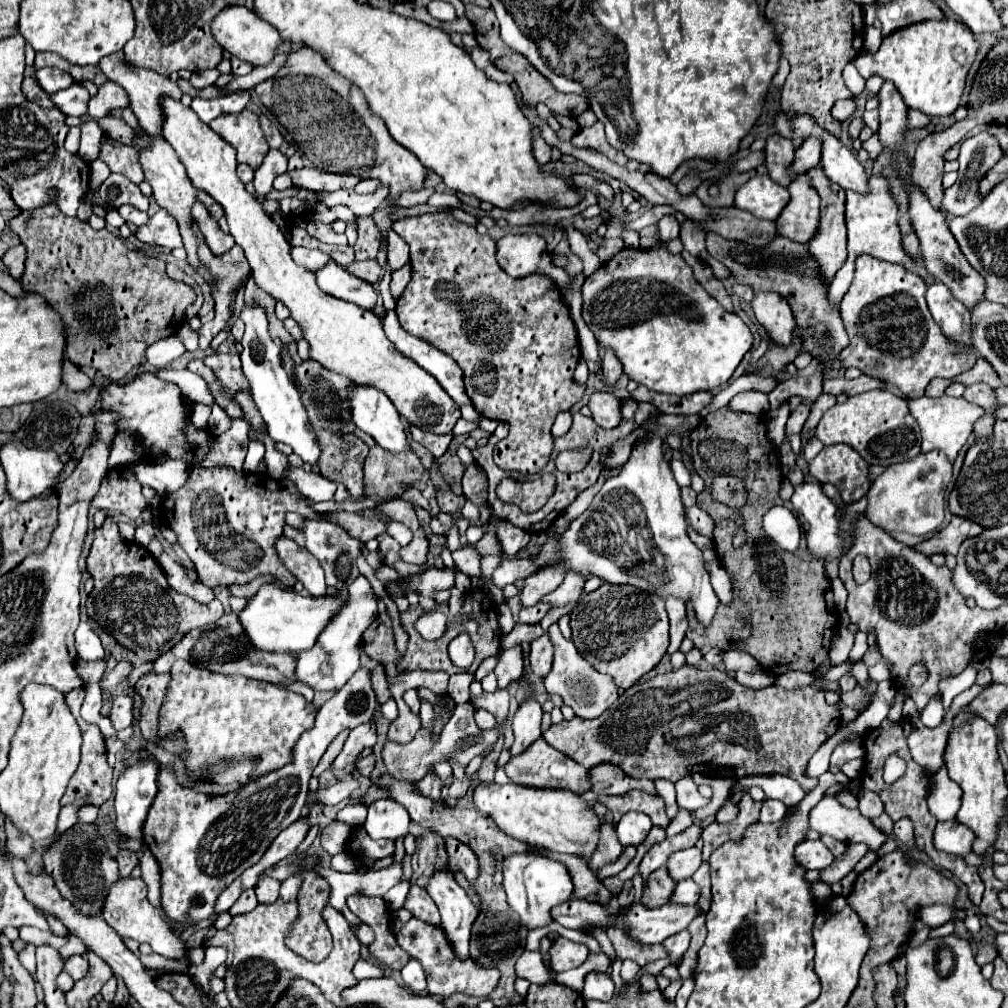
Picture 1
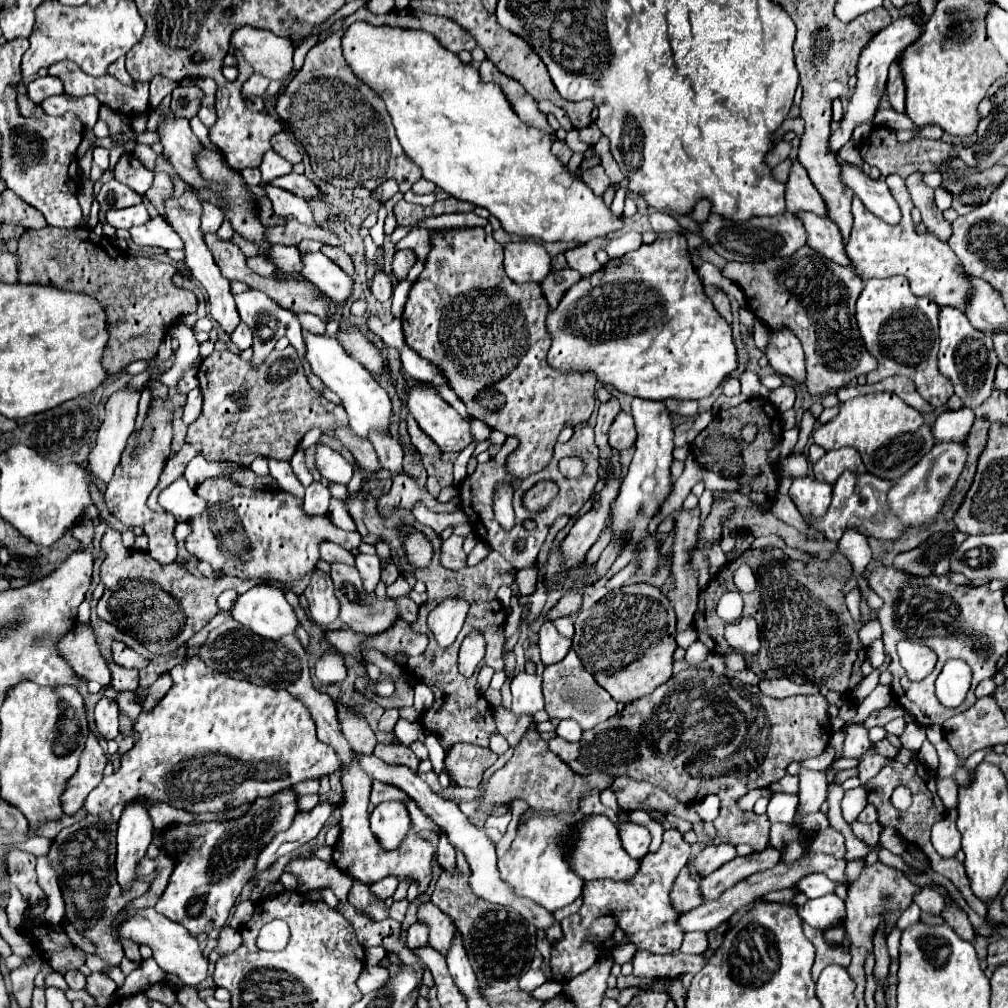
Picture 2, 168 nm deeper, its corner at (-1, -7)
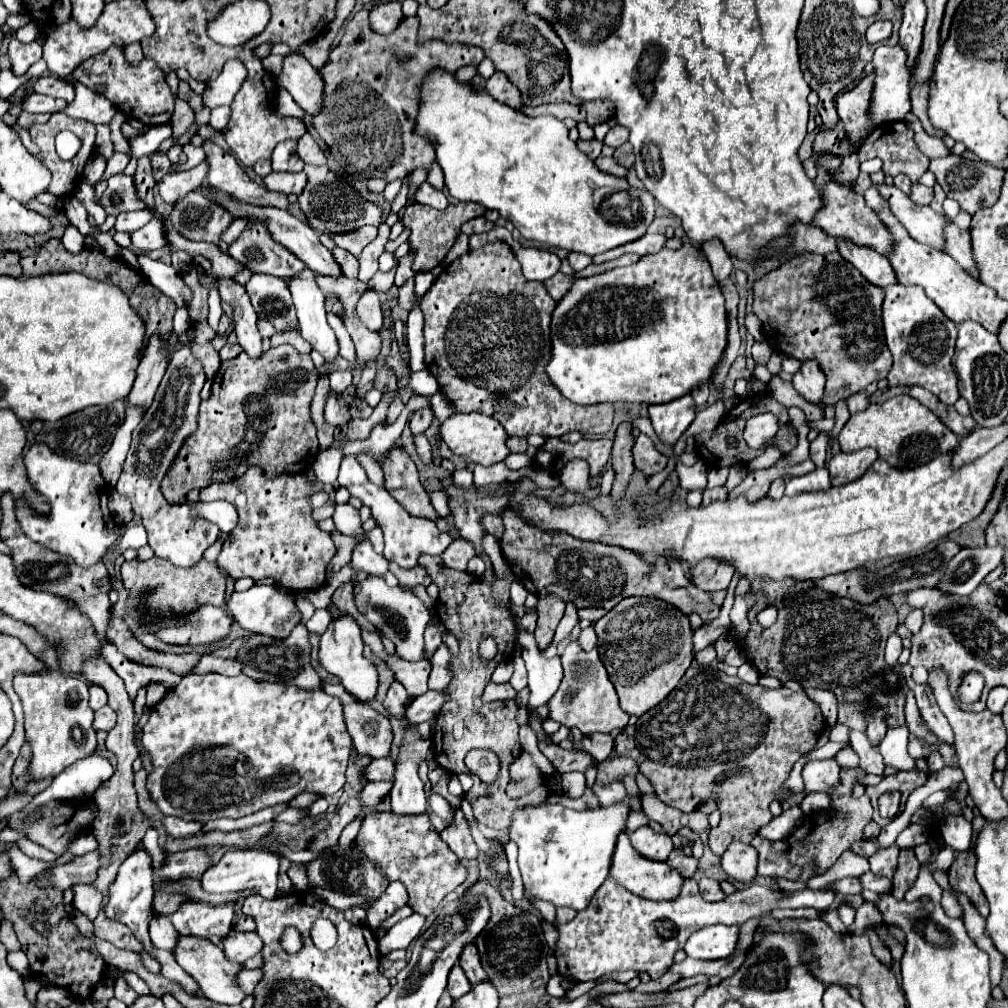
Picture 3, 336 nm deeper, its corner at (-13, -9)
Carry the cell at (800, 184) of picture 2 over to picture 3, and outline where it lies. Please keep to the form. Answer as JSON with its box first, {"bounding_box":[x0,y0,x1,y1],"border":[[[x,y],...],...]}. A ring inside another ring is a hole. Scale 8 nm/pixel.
{"bounding_box":[814,182,892,254],"border":[[[836,182],[824,184],[824,188],[822,188],[822,208],[814,216],[814,224],[820,226],[824,232],[828,232],[834,238],[850,238],[856,244],[872,246],[880,254],[888,252],[888,244],[892,242],[892,240],[888,240],[888,232],[884,232],[884,226],[880,224],[880,220],[876,220],[876,212],[872,212],[866,206],[864,196],[850,190],[850,188],[840,186]]]}

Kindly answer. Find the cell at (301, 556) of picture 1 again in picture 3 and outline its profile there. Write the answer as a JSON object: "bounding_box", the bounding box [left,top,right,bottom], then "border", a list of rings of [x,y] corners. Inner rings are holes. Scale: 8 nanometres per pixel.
{"bounding_box":[318,612,378,700],"border":[[[342,612],[334,622],[328,624],[326,632],[320,636],[320,654],[318,654],[318,660],[320,664],[334,676],[340,678],[342,686],[352,694],[356,696],[358,700],[372,700],[374,694],[376,694],[376,688],[378,688],[378,672],[374,668],[374,664],[370,660],[366,660],[362,656],[362,648],[364,648],[364,642],[360,638],[360,626],[356,624],[356,618]]]}

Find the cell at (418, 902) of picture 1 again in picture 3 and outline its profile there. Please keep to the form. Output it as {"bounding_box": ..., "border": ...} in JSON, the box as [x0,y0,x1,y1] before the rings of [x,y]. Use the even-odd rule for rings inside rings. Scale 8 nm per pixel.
{"bounding_box":[458,944,486,986],"border":[[[466,944],[466,946],[464,946],[458,964],[462,966],[462,970],[464,970],[464,974],[466,974],[466,978],[470,980],[472,986],[478,984],[480,980],[486,980],[486,972],[484,972],[482,966],[480,966],[478,950],[476,950],[474,944]]]}

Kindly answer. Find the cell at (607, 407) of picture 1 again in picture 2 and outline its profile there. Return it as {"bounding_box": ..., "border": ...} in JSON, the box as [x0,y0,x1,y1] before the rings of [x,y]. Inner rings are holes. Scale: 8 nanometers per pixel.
{"bounding_box":[610,412,636,450],"border":[[[620,412],[610,426],[610,446],[614,450],[628,450],[636,442],[636,430],[634,430],[634,418],[626,412]]]}

